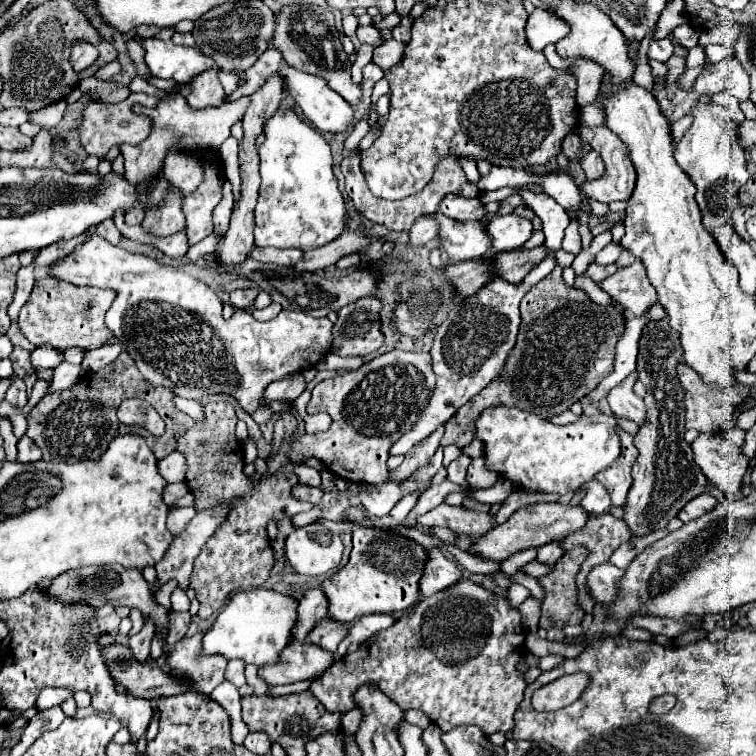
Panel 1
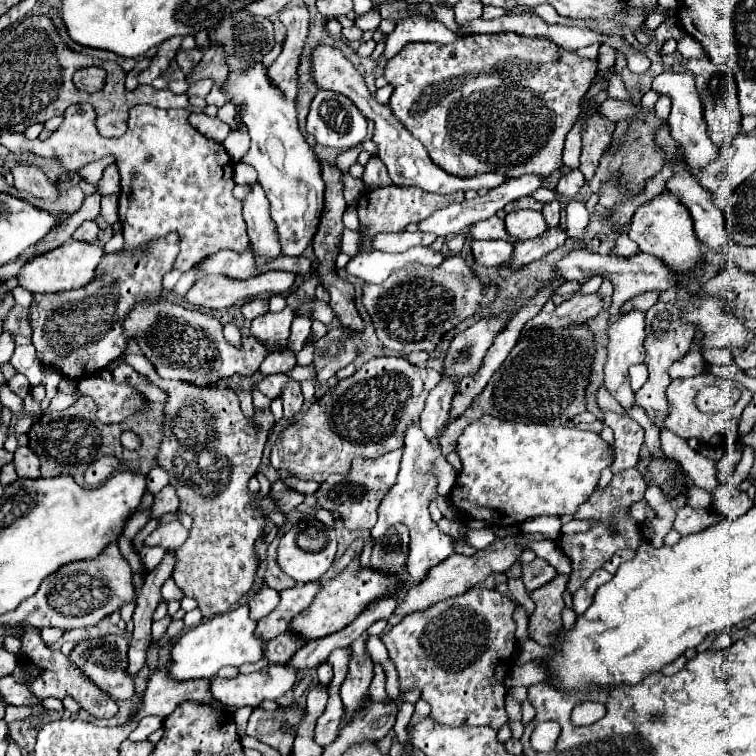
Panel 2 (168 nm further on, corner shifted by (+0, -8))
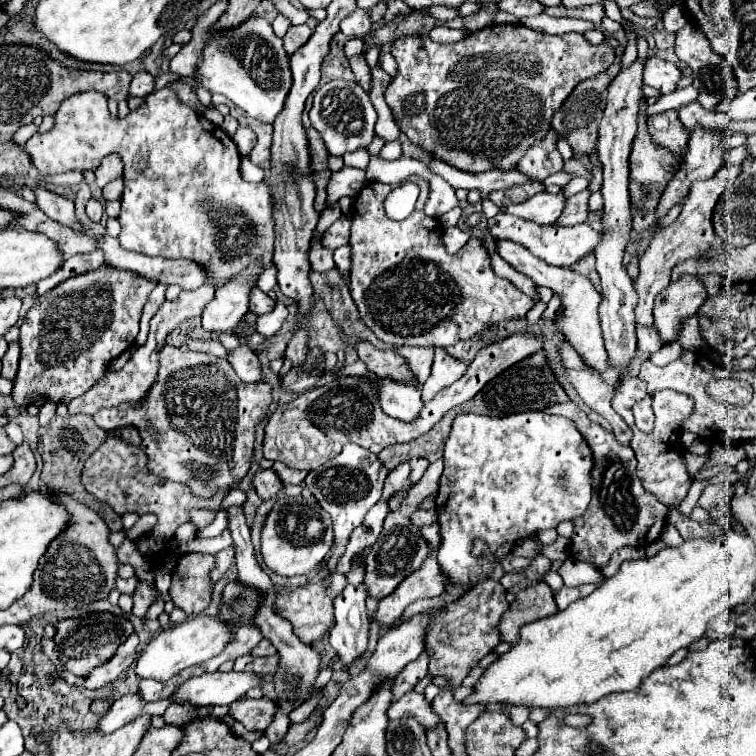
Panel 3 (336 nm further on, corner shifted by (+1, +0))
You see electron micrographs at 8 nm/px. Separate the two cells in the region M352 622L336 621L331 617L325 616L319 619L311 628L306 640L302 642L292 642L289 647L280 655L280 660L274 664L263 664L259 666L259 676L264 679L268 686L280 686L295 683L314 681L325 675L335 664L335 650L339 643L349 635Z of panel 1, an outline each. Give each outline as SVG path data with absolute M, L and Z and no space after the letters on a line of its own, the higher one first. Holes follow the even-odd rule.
M325 616L311 628L307 640L315 646L322 647L323 650L335 652L339 643L349 635L351 626L352 622L336 621L336 619Z
M303 640L292 642L274 664L259 666L259 676L268 686L280 686L314 681L325 675L335 664L335 653L323 650L314 643Z

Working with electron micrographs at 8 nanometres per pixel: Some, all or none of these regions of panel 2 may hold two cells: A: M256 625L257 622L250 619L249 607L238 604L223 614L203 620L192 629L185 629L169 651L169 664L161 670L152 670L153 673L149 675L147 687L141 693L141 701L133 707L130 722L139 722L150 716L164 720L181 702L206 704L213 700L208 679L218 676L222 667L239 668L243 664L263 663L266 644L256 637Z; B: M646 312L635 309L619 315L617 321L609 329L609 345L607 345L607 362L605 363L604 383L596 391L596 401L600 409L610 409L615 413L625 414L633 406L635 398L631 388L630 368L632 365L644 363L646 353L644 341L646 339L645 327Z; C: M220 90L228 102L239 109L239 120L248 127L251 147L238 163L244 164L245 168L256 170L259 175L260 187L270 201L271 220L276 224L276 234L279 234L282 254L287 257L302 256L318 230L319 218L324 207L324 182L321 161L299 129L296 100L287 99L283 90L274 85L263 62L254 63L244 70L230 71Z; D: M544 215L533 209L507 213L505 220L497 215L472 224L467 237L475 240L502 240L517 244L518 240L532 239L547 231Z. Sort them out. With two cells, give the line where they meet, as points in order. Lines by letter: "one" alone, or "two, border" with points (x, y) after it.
A: two, border (168, 664), (167, 673), (175, 680), (207, 679)
B: two, border (604, 383), (607, 391), (626, 410)
C: one
D: two, border (504, 220), (505, 230), (517, 240)

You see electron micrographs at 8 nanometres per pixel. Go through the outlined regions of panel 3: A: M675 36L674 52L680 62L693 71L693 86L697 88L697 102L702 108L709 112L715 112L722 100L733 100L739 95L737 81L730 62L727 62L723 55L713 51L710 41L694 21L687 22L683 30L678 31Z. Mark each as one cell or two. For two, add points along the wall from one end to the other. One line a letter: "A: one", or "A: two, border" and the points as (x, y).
A: one

